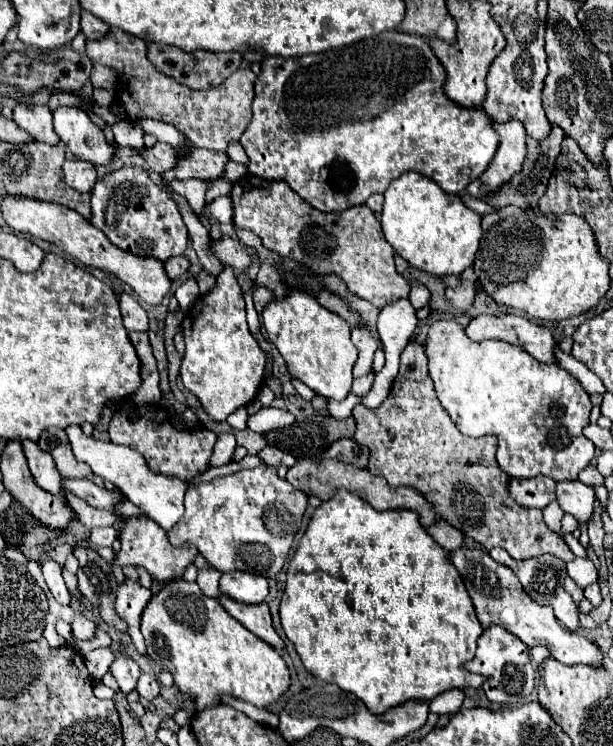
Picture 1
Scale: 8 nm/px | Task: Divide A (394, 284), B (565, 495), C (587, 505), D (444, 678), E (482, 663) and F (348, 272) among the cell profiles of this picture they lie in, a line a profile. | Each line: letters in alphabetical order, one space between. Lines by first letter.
A F
B C
D
E

